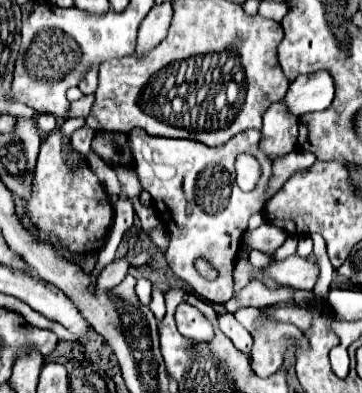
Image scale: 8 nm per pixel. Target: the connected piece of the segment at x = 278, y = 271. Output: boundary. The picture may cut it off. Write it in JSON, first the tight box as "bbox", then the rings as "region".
{"bbox":[261,255,319,291],"region":[[[291,255],[283,261],[273,259],[263,271],[261,271],[263,279],[271,279],[277,285],[287,285],[293,289],[307,289],[313,291],[317,275],[319,275],[319,267],[301,259],[299,255]]]}

